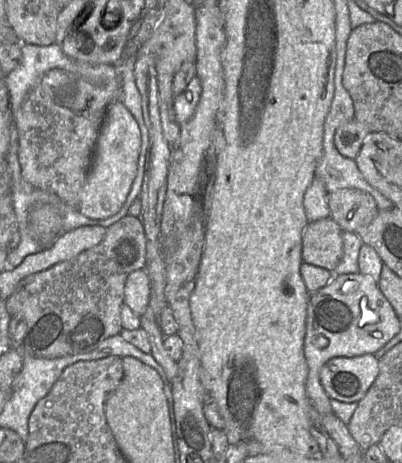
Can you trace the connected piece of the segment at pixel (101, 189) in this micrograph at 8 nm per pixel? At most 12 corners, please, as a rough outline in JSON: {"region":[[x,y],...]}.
{"region":[[107,108],[80,212],[115,215],[137,174],[139,125]]}

